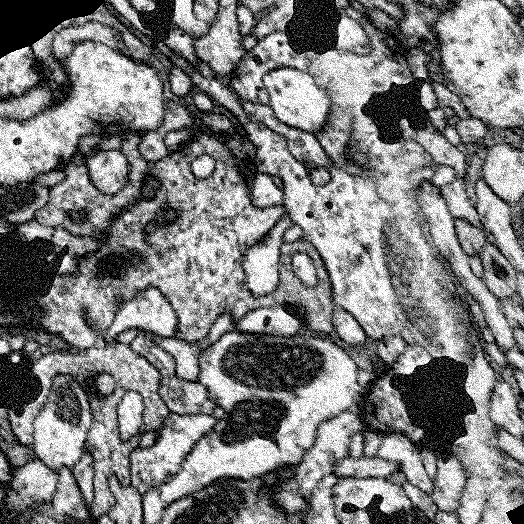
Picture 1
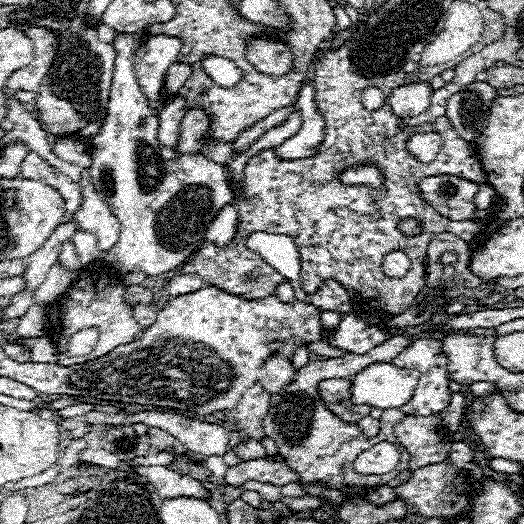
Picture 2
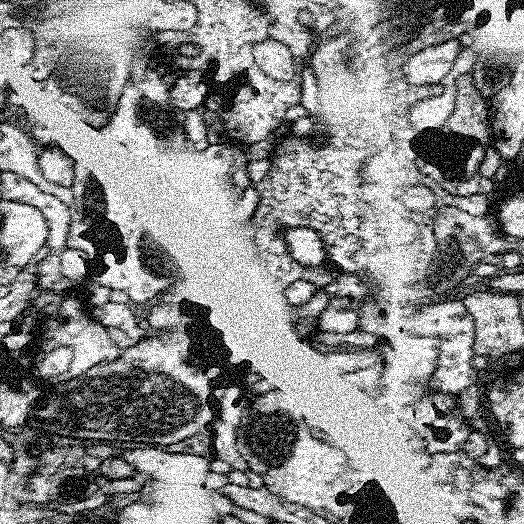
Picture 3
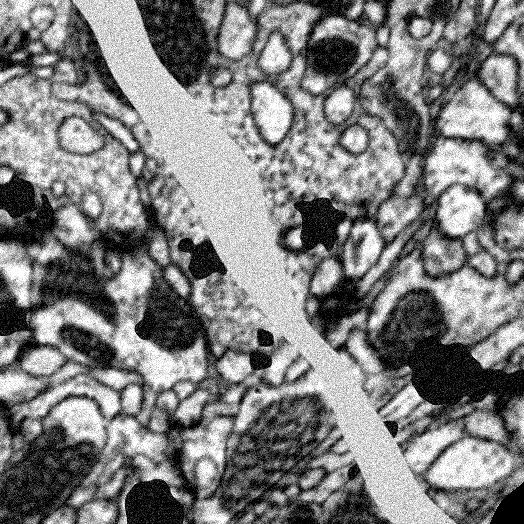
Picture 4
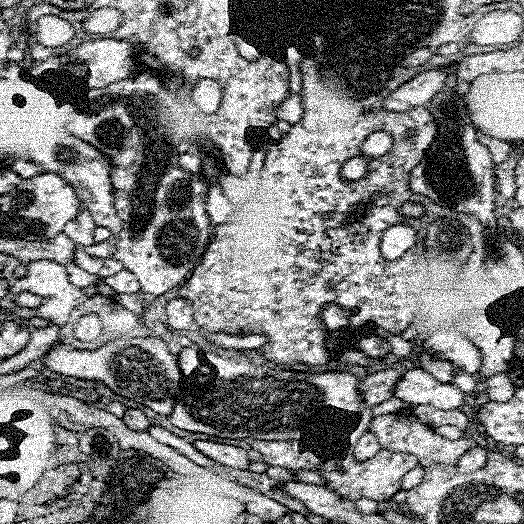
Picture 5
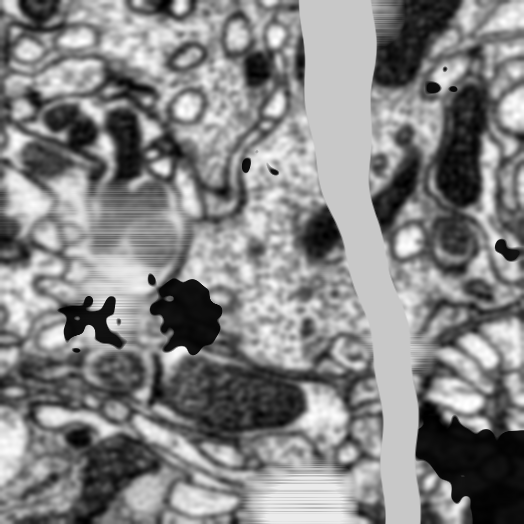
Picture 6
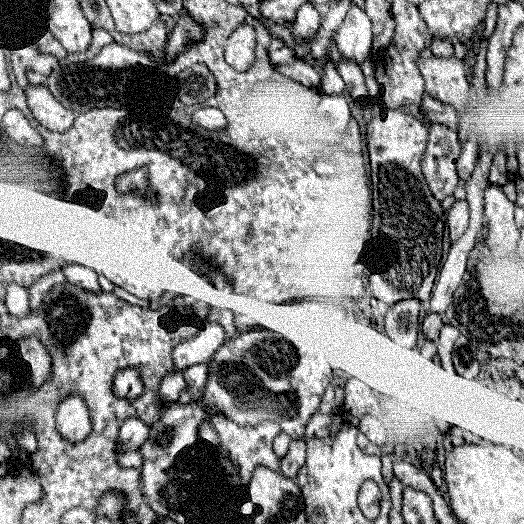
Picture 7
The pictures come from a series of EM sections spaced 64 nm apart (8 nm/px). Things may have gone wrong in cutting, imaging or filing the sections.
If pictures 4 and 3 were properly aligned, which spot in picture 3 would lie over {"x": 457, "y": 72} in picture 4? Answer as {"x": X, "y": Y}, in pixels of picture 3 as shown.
{"x": 516, "y": 279}

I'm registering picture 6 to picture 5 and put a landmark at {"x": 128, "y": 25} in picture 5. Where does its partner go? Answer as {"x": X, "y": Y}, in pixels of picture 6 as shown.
{"x": 105, "y": 41}

